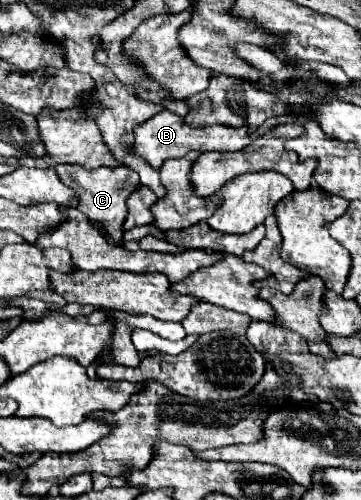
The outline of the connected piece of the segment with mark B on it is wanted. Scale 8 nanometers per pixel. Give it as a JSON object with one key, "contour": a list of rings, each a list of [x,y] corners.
{"contour":[[[168,110],[156,114],[154,118],[150,118],[148,122],[144,122],[142,126],[138,126],[134,130],[136,136],[136,144],[130,148],[134,154],[142,156],[150,166],[160,168],[168,158],[182,158],[184,154],[196,150],[196,152],[234,152],[234,150],[242,150],[248,142],[248,126],[240,126],[240,128],[230,128],[230,126],[220,126],[220,124],[212,124],[212,126],[204,126],[204,128],[192,128],[184,122],[182,116],[172,114]]]}

